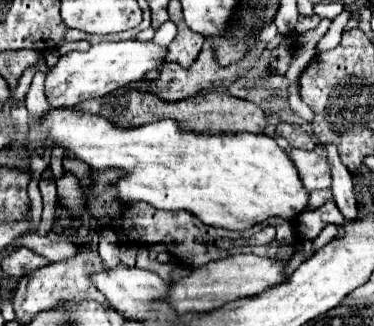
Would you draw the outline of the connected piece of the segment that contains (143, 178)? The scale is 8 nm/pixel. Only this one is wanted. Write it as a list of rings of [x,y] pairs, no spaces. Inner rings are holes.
[[[72,107],[50,109],[42,123],[32,121],[28,149],[36,149],[36,141],[46,141],[46,135],[52,135],[54,143],[90,165],[94,173],[106,169],[118,169],[126,175],[116,183],[118,195],[124,203],[146,201],[158,209],[184,209],[196,215],[202,223],[210,227],[224,227],[244,231],[256,223],[264,223],[268,217],[294,219],[308,207],[308,191],[304,189],[296,165],[284,149],[278,147],[276,139],[270,139],[260,133],[220,133],[206,135],[194,131],[182,131],[180,125],[172,119],[148,123],[134,129],[122,129],[102,119],[100,115],[80,113]]]

